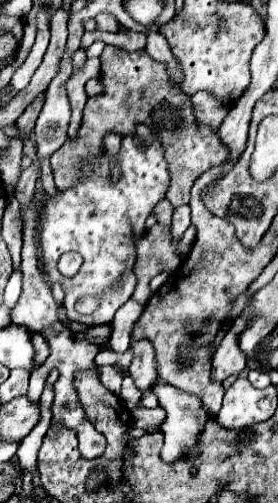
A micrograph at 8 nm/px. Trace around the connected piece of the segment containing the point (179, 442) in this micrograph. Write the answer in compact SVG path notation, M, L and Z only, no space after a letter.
M158 381L154 385L154 395L158 397L160 401L160 407L166 411L166 419L164 423L160 425L160 431L164 435L164 447L160 451L160 457L164 459L164 463L174 463L178 459L188 459L188 457L194 457L194 447L198 445L198 439L204 431L204 423L210 419L208 411L204 409L204 405L200 403L200 397L196 395L188 395L164 381Z

